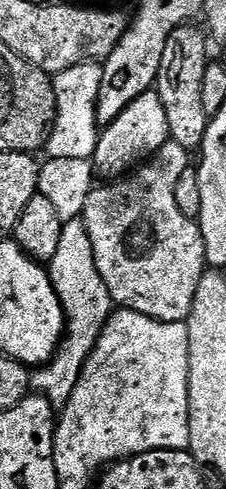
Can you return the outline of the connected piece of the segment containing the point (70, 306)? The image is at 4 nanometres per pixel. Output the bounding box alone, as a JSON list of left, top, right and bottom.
[30,218,116,409]

